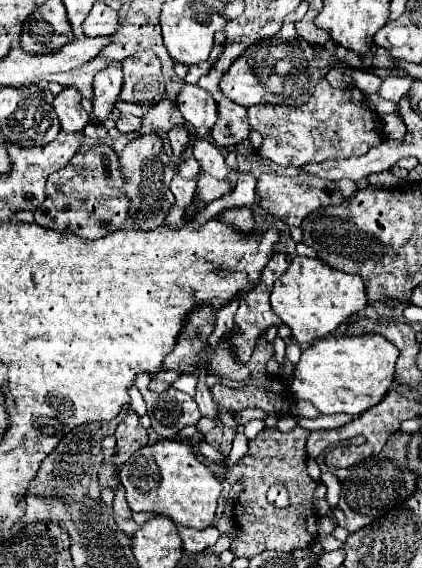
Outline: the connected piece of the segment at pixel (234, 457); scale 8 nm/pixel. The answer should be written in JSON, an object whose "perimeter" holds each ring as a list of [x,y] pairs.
{"perimeter":[[[236,422],[237,433],[232,443],[232,449],[226,458],[225,465],[228,468],[236,465],[248,451],[248,438],[244,434],[244,425]]]}

